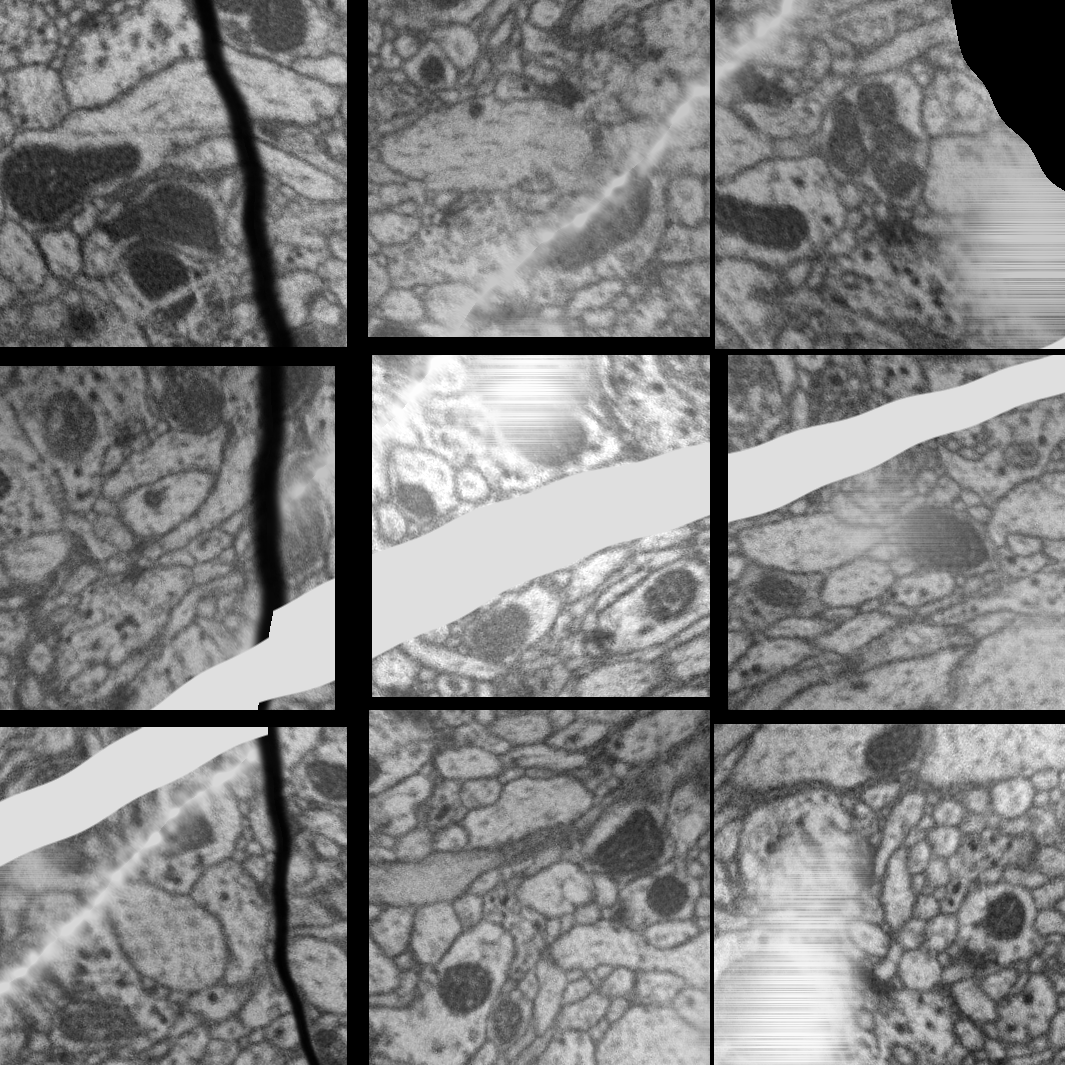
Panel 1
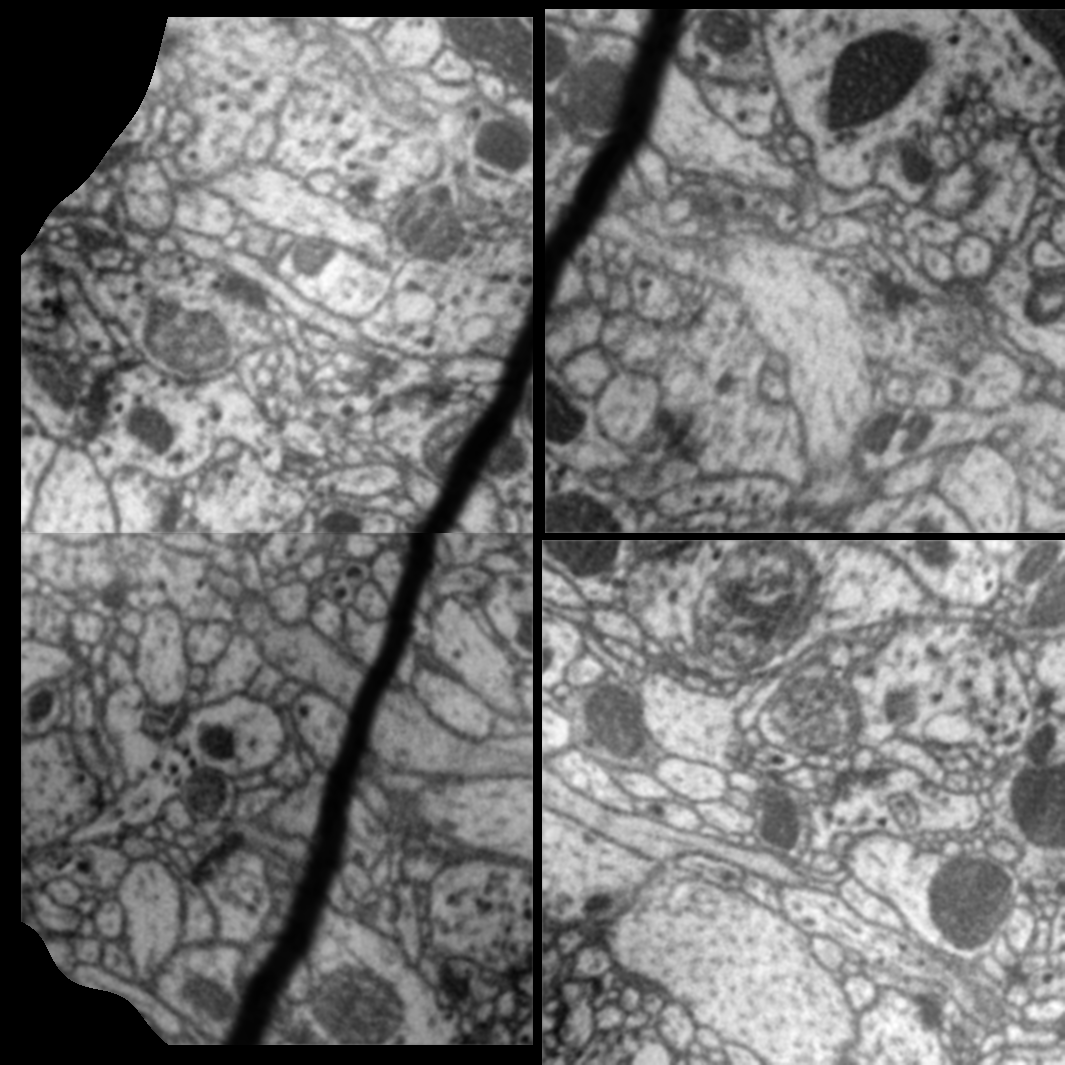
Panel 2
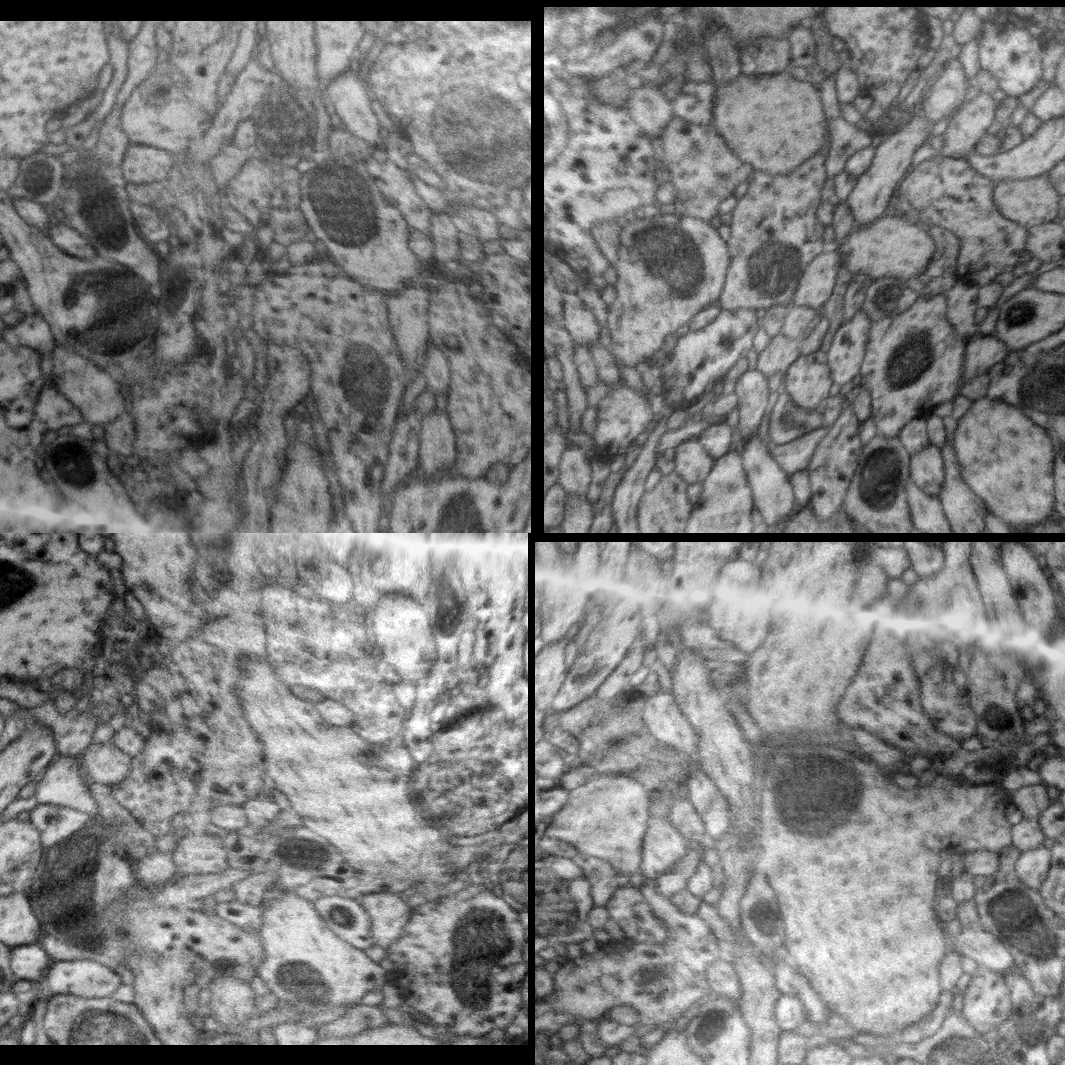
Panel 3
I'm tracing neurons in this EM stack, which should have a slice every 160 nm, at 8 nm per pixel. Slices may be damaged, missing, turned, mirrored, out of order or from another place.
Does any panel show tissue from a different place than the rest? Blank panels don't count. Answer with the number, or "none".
none

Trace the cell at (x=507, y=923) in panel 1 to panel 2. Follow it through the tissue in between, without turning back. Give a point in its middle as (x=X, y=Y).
(x=289, y=774)

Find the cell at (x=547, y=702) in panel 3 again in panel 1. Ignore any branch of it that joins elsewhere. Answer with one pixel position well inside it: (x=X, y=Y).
(x=600, y=567)

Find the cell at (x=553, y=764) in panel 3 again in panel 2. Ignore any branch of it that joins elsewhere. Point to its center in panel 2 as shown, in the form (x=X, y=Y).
(x=615, y=624)

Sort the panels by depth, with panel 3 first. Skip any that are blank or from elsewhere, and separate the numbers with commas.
3, 2, 1

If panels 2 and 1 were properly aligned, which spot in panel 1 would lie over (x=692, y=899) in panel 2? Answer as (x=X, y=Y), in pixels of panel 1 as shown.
(x=970, y=674)

